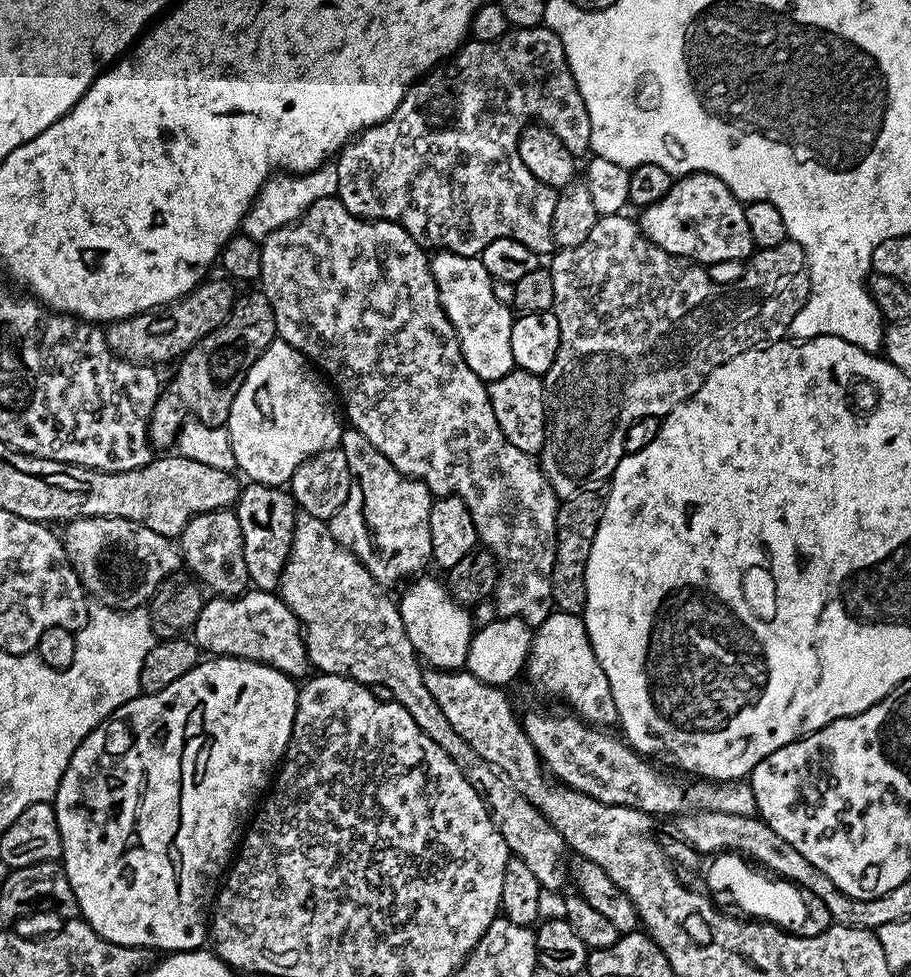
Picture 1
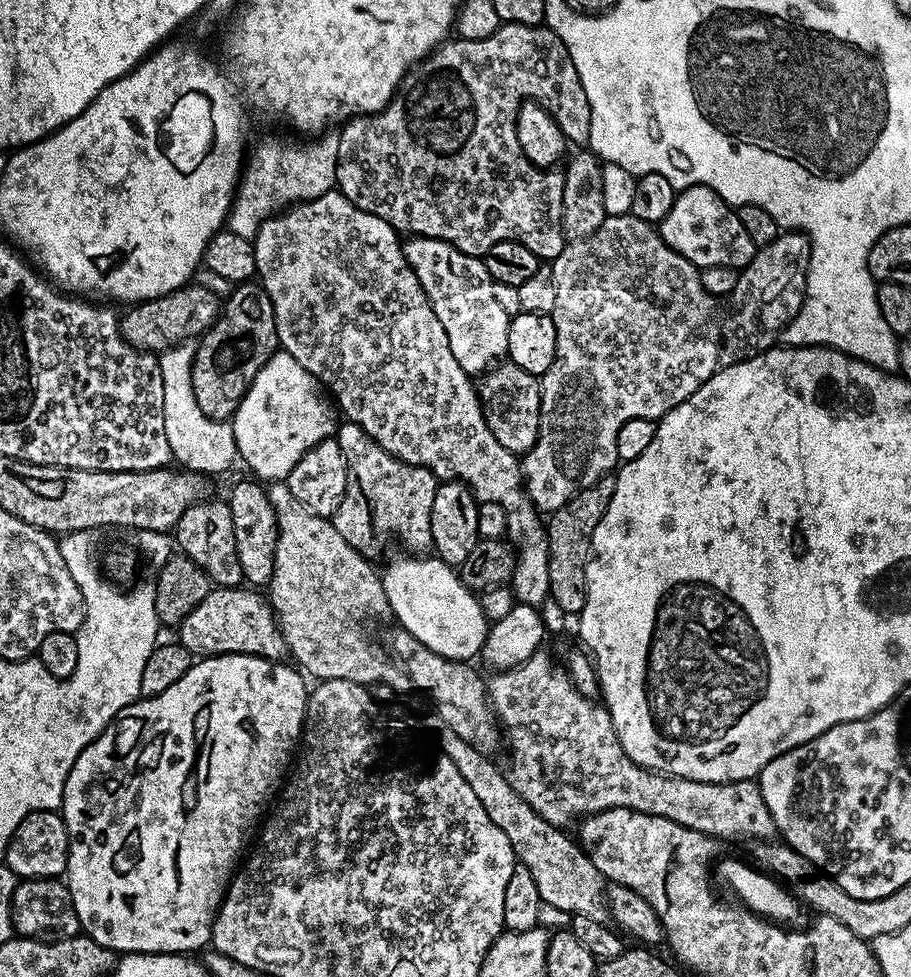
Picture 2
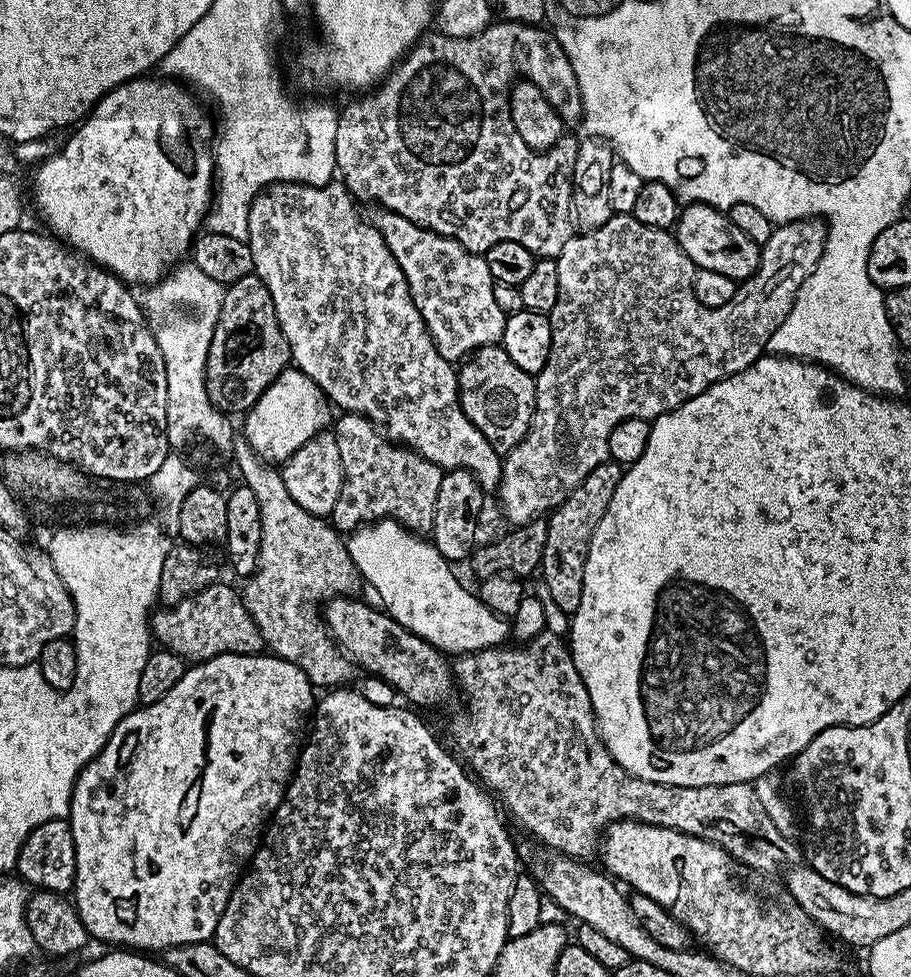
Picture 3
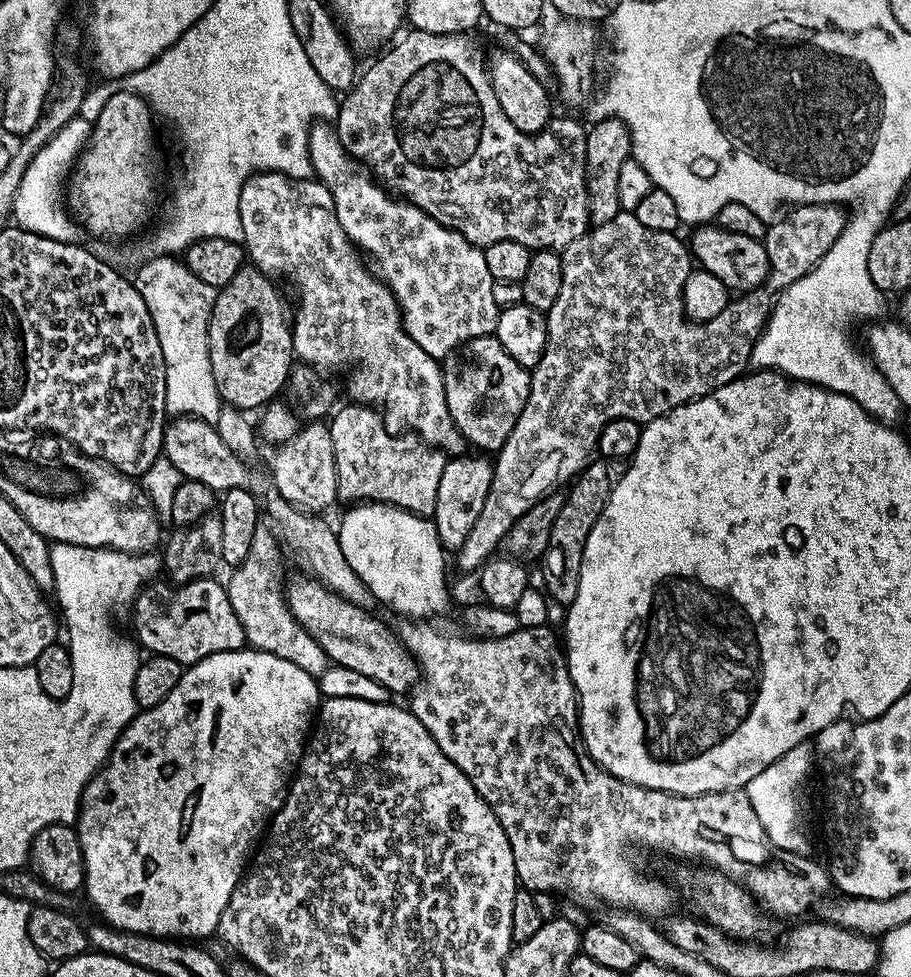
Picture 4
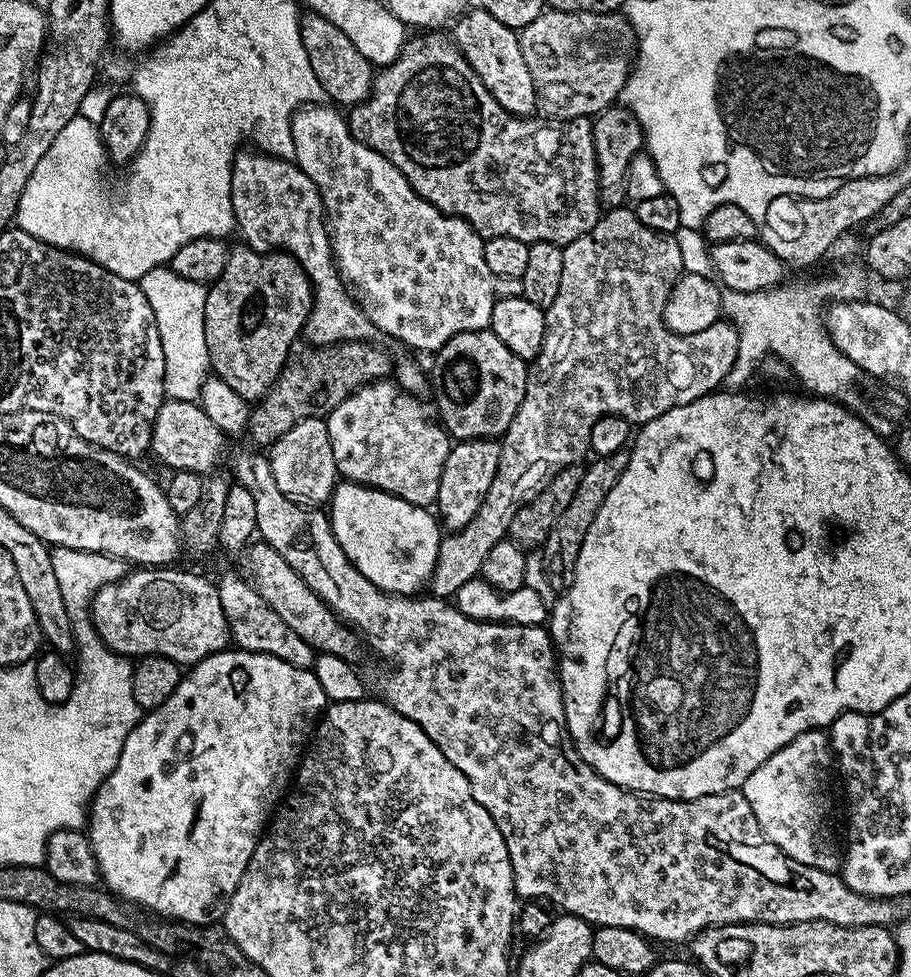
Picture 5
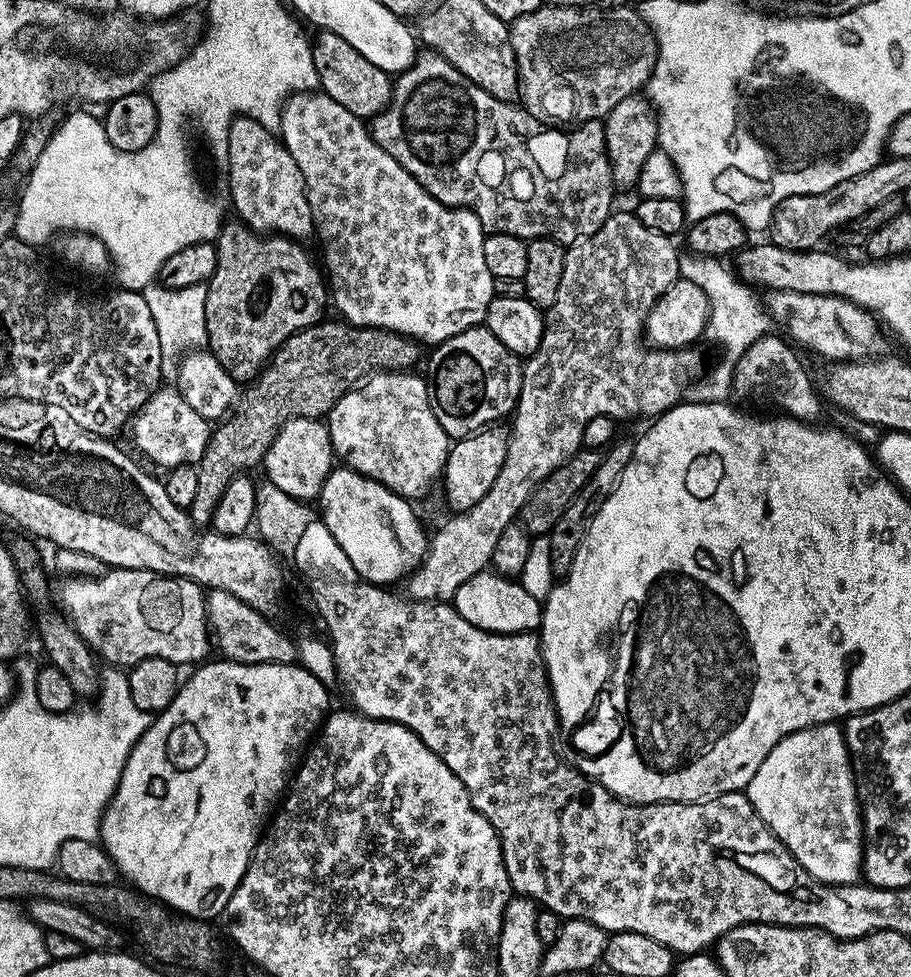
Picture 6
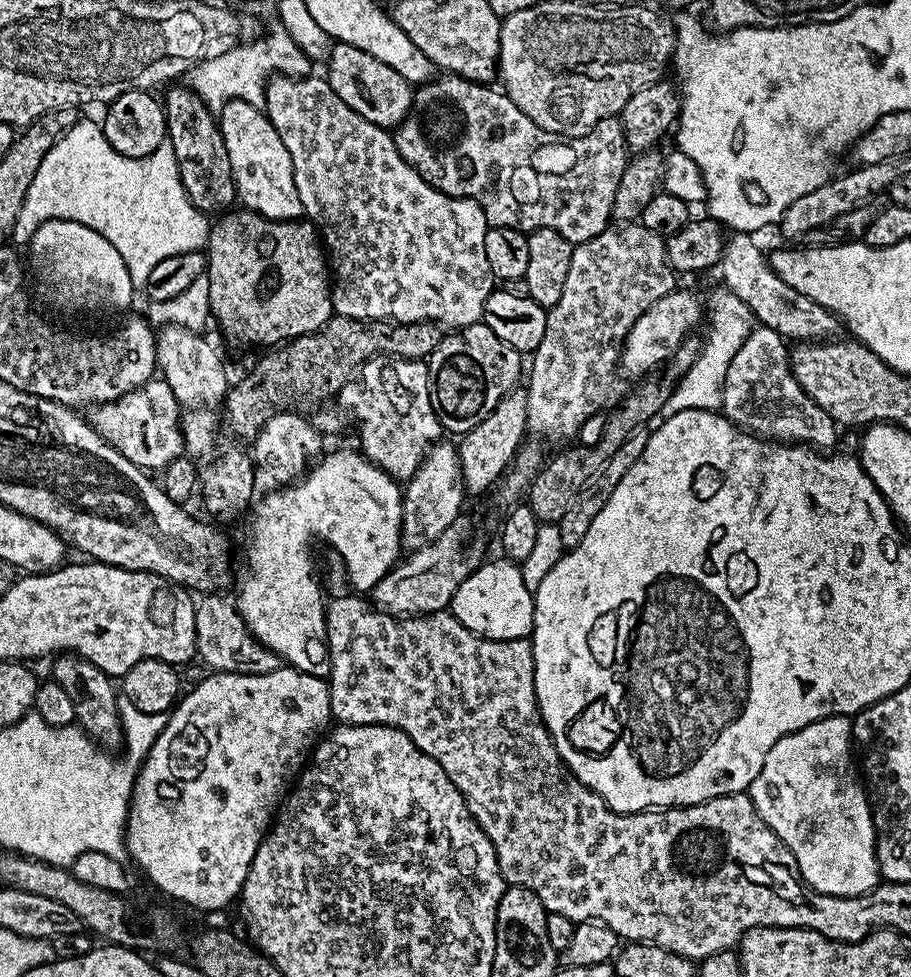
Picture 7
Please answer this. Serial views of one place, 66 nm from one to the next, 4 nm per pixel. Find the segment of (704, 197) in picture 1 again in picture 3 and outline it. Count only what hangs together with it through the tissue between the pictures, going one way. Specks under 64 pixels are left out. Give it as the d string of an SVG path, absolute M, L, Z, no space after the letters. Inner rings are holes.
M689 204L681 211L674 225L674 235L680 248L693 262L696 268L715 270L717 274L726 274L734 281L749 280L758 270L761 245L756 244L719 208L708 204Z

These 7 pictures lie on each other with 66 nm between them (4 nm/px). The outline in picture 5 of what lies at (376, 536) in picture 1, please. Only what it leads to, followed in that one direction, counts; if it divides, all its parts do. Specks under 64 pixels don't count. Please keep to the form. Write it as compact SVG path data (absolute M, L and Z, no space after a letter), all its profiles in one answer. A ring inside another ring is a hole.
M390 383L364 384L326 417L336 471L345 481L389 492L416 508L431 509L453 441L435 419L424 417L415 395Z

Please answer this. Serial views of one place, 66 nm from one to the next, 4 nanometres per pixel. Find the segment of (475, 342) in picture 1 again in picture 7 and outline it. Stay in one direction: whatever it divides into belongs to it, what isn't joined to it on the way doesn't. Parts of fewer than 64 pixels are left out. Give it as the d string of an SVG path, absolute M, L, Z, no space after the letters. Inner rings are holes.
M276 74L268 80L264 89L264 103L262 105L263 111L266 113L268 121L274 126L274 130L278 130L278 138L282 138L282 143L285 144L286 150L290 150L290 162L294 162L294 186L298 186L298 198L304 207L304 216L311 220L316 225L321 241L326 249L327 259L330 261L330 276L334 283L331 285L332 290L332 311L338 316L349 316L350 318L358 318L359 320L395 320L397 324L427 324L429 322L443 326L448 330L459 330L470 326L471 324L478 324L483 321L484 307L486 306L486 298L490 298L490 294L494 290L494 277L490 270L490 262L486 262L486 234L490 227L486 214L480 209L474 200L464 200L461 196L447 196L442 194L434 186L430 186L430 182L426 182L422 178L422 174L418 174L418 170L414 170L414 166L410 166L402 158L402 154L398 154L396 149L396 141L385 129L378 127L374 122L368 122L354 110L346 106L341 98L331 89L326 79L315 74L309 74L303 78L294 76L285 76L283 74Z

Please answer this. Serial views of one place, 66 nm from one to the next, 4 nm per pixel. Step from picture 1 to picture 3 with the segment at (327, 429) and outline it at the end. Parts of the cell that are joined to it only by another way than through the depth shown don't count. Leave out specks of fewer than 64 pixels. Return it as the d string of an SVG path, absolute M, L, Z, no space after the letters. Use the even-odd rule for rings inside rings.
M289 366L280 371L256 404L247 409L242 436L265 462L276 466L291 458L298 446L325 431L333 423L332 412L333 405L324 391L299 368Z

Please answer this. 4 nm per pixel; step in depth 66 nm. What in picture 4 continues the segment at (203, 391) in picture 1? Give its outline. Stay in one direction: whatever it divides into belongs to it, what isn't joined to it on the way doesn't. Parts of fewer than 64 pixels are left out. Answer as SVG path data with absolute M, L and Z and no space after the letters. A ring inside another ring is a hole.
M246 266L242 270L238 270L238 274L234 274L234 278L230 278L230 282L226 282L226 286L219 289L216 301L214 302L213 312L209 318L208 342L210 366L213 368L214 382L217 386L217 393L221 401L231 408L239 408L241 410L249 410L248 408L263 409L269 402L275 401L276 396L281 391L285 391L288 375L291 374L294 367L294 353L292 350L292 321L290 319L290 308L284 305L284 296L276 289L277 281L269 276L267 272L255 266Z

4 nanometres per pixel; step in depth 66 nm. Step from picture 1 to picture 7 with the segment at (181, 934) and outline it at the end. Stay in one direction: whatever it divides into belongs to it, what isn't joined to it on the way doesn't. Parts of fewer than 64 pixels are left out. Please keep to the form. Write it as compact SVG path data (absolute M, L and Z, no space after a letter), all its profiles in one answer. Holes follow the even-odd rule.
M282 666L270 674L238 674L237 672L212 672L197 688L181 695L171 709L168 721L158 738L153 742L136 774L130 797L130 807L126 821L126 852L136 859L136 864L148 875L148 880L156 888L161 888L168 896L197 908L200 912L216 912L239 897L248 877L248 867L252 864L258 846L264 837L289 791L290 785L299 777L310 753L315 749L322 733L333 719L328 693L327 679L299 672L297 668Z

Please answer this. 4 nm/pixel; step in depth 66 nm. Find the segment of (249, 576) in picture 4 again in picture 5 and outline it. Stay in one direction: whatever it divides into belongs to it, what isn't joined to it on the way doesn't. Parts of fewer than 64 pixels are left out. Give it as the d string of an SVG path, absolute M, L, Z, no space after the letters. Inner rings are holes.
M243 575L224 576L218 580L222 610L226 614L230 640L237 649L245 652L261 652L282 658L282 662L290 662L290 666L311 669L314 664L314 649L305 640L298 638L268 603L256 593L256 589Z

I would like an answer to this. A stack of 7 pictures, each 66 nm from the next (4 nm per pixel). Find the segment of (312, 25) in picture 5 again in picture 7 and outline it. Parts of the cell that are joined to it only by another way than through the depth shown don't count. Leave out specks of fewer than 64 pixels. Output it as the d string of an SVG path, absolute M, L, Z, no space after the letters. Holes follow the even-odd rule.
M337 41L330 49L325 66L328 73L324 78L331 89L346 106L368 122L374 122L385 130L395 129L411 113L413 85L410 85L396 70L379 62L358 47Z

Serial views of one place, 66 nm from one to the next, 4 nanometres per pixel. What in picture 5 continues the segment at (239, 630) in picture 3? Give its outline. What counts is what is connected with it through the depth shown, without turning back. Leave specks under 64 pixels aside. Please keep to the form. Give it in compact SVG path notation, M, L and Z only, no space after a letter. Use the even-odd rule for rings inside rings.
M140 566L129 571L124 579L99 588L92 599L90 615L104 645L119 656L165 656L178 665L194 666L216 652L225 651L230 644L219 587L196 572L179 572L176 566Z

